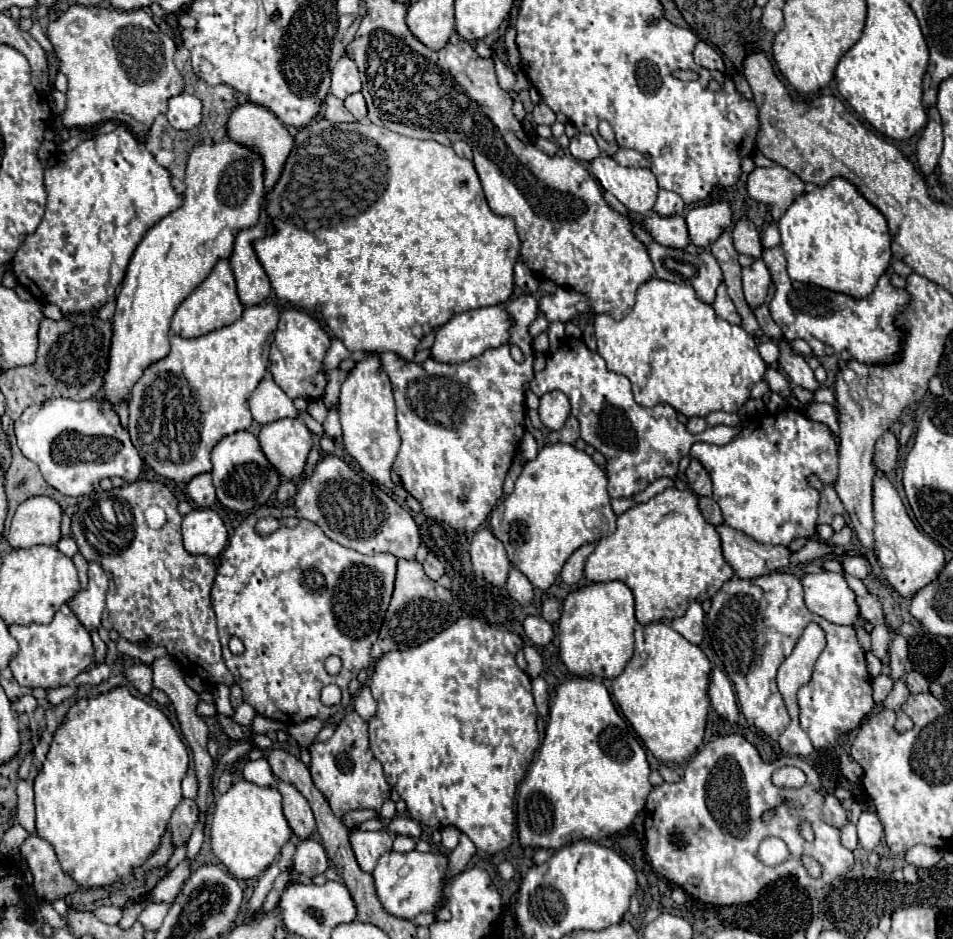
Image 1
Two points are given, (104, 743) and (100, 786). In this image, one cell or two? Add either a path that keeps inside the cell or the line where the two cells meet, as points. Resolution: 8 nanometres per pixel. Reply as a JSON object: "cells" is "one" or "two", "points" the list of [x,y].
{"cells":"one","points":[[99,765]]}

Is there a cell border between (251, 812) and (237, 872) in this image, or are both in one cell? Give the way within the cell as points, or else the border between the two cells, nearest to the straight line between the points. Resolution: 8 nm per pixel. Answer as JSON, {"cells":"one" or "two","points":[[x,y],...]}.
{"cells":"one","points":[[243,842]]}

